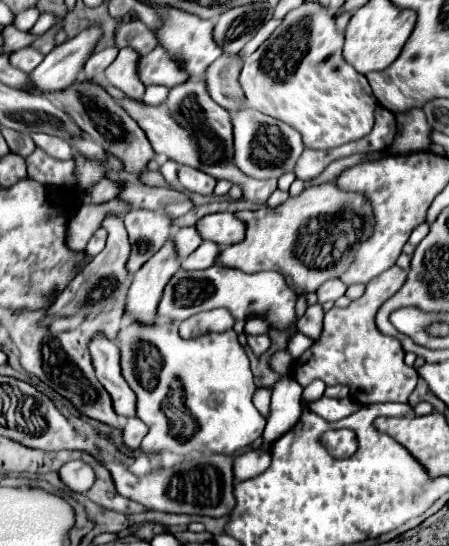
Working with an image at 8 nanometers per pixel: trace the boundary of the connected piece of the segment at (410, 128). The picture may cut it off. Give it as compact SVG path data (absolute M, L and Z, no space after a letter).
M408 110L408 114L396 114L398 132L388 148L390 154L408 154L418 150L430 150L432 126L428 126L422 110Z

